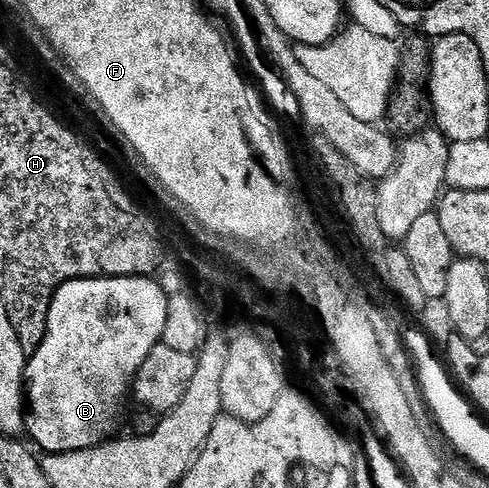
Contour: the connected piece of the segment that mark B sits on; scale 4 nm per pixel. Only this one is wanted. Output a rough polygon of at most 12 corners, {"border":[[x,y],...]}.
{"border":[[153,277],[72,279],[25,365],[56,450],[114,434],[165,337]]}

